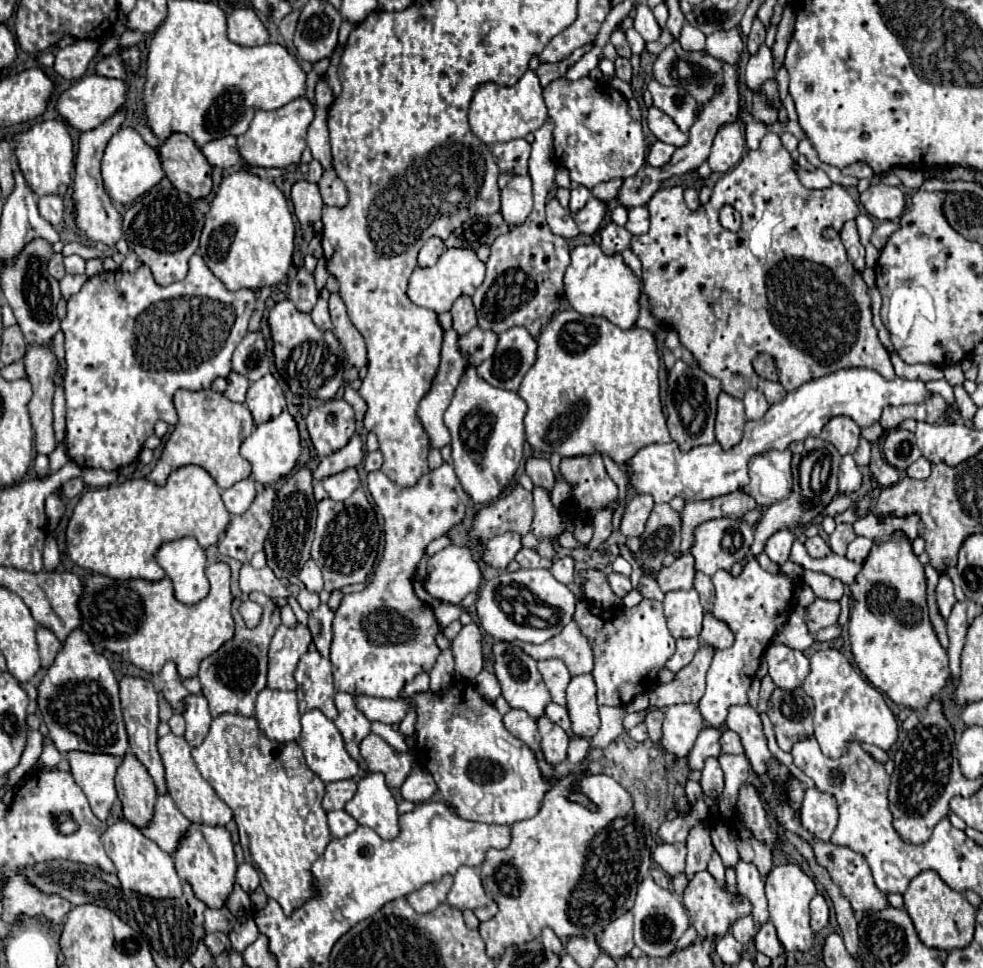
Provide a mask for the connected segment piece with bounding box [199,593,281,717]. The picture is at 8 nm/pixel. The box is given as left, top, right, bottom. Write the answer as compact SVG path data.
M253 593L251 599L263 605L263 615L261 615L259 625L249 629L245 625L243 617L239 615L241 599L233 599L231 613L235 617L235 637L231 641L227 641L217 653L203 659L203 663L199 667L199 681L203 687L203 695L209 701L209 711L213 717L221 715L225 711L253 717L255 715L255 699L257 699L259 691L265 687L267 649L269 649L271 635L275 633L275 627L281 623L281 619L279 619L279 607L269 597L265 597L265 595L261 595L259 599L255 599L255 597L257 597L257 593Z

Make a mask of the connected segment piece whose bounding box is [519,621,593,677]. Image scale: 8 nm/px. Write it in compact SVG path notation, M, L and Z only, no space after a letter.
M571 621L559 635L555 635L547 643L534 645L521 641L519 647L537 661L551 658L561 659L573 677L591 673L591 667L593 667L591 647L587 639L583 639L579 627L575 627L575 621Z

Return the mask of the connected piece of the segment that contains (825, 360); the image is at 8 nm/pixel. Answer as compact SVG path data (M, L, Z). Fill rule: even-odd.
M767 133L761 139L759 149L749 151L739 165L729 169L715 183L709 203L699 209L691 211L687 207L681 185L659 189L647 203L647 209L651 213L651 227L645 235L633 237L631 249L643 265L643 291L649 297L651 313L661 325L677 331L681 345L693 353L697 365L707 375L721 381L725 393L741 399L745 391L757 387L773 405L779 403L787 391L795 391L795 387L803 385L807 379L817 379L843 367L869 367L885 379L895 379L889 353L881 345L871 323L871 299L867 297L865 281L849 263L841 239L823 237L823 229L833 227L839 231L845 221L855 219L859 207L843 185L831 185L827 189L803 187L795 175L793 159L781 145L779 135ZM725 203L733 205L743 217L743 225L737 233L719 225L719 209ZM767 209L785 215L785 219L773 229L767 257L757 257L749 247L749 233ZM759 353L769 353L775 359L781 383L761 377L757 383L757 373L753 371L751 361Z

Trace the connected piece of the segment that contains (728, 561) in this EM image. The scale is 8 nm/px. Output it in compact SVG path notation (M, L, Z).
M711 519L695 529L695 541L689 553L695 557L695 569L703 571L705 575L713 575L717 569L731 569L739 563L751 549L753 543L753 527L747 525L743 519Z

